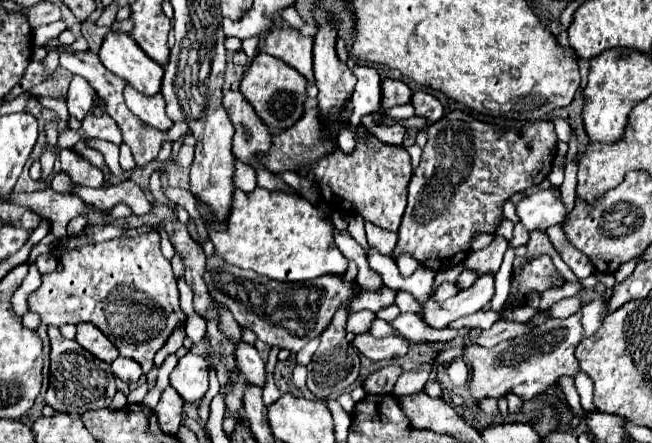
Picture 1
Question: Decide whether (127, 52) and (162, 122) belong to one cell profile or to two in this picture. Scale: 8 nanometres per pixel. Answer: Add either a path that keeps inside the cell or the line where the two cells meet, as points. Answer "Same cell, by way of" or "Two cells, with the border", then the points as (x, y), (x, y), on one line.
Two cells, with the border (127, 84), (131, 84), (134, 88), (136, 88), (136, 90), (138, 90), (138, 92), (144, 94), (144, 96), (155, 96), (156, 94), (161, 94)

